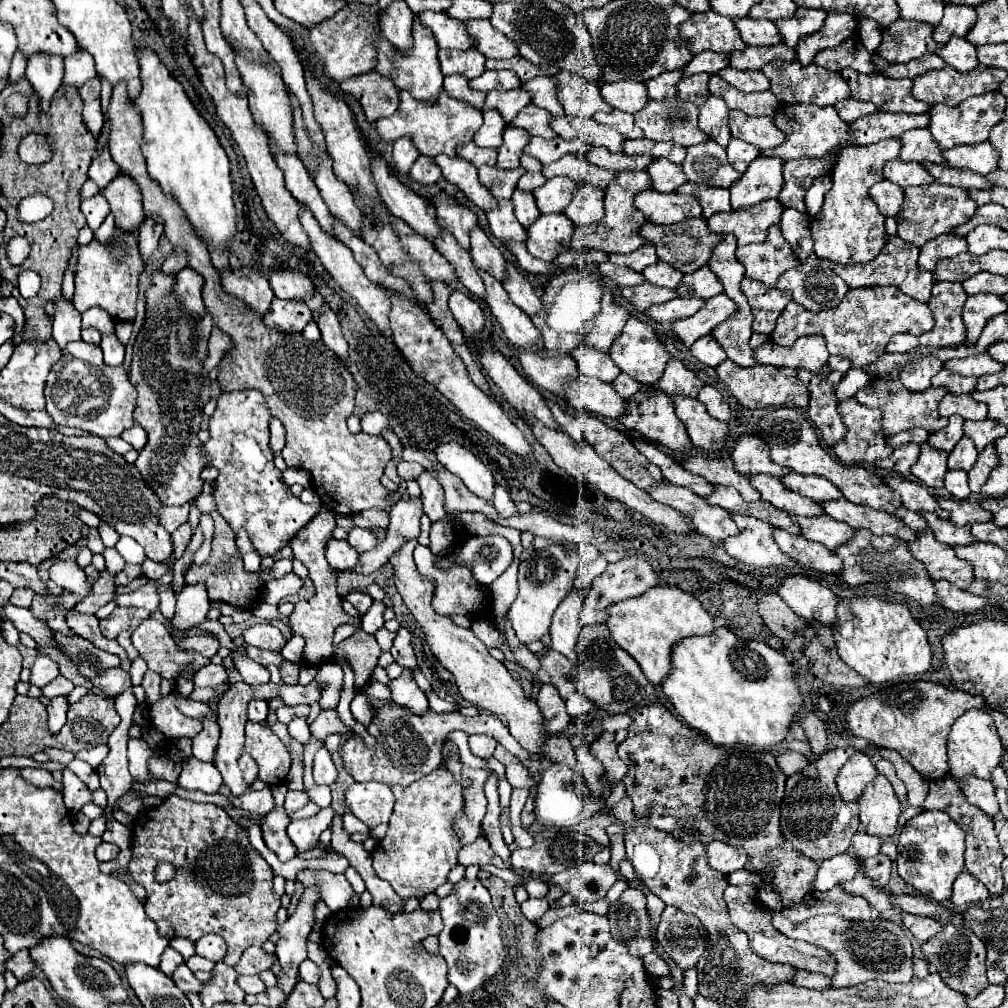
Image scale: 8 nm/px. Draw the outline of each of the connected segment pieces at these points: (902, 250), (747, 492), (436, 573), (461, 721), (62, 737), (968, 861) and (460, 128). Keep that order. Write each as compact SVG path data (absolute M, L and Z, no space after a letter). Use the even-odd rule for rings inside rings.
M887 236L885 246L881 250L881 254L865 264L845 264L845 266L835 266L837 274L851 286L851 288L861 288L861 286L895 286L899 288L903 294L921 300L921 302L929 302L931 298L931 288L933 288L933 274L931 272L921 272L917 270L917 256L919 256L919 248L901 240L899 236Z
M695 456L689 458L683 464L685 470L707 478L713 484L721 484L721 486L733 486L739 490L739 494L743 496L743 500L747 502L755 502L761 500L761 494L757 492L757 488L753 488L753 484L749 482L747 476L739 474L735 470L735 464L729 456Z
M418 544L413 552L413 558L418 572L433 580L435 584L435 594L433 594L433 610L443 616L453 616L453 614L465 614L471 618L485 618L489 616L489 608L483 604L483 590L481 586L473 580L473 574L465 566L451 566L448 569L439 569L436 562L441 556L431 554L429 547Z
M381 706L377 710L373 710L373 722L369 724L369 734L375 736L377 740L377 748L375 748L375 756L373 752L367 750L367 746L363 744L361 738L349 738L345 744L343 744L343 750L341 750L341 756L343 756L343 764L347 768L347 772L355 778L355 782L371 782L371 780L377 780L377 782L385 782L385 784L411 784L413 780L419 780L421 776L425 776L425 772L431 772L435 768L441 766L441 750L443 750L443 744L441 740L453 732L453 730L463 730L467 734L485 734L485 736L493 736L497 742L501 742L507 750L515 752L515 758L519 762L525 764L529 776L539 782L539 772L533 770L529 764L531 764L531 758L529 758L529 752L523 750L509 734L509 730L503 726L503 722L495 716L495 714L489 714L489 712L481 712L477 716L461 716L459 712L451 712L451 714L435 714L435 712L427 712L423 716L417 716L413 714L411 710L407 708L401 708L401 706Z
M87 694L69 706L67 724L57 736L53 736L49 746L57 746L69 752L89 750L97 744L105 744L117 724L119 714L115 710L115 702L105 696Z
M941 778L941 780L933 780L929 782L929 794L923 802L923 810L943 810L947 812L965 832L965 868L971 876L975 876L977 880L981 880L991 896L999 896L1003 892L1003 876L1001 876L1001 862L1003 862L1003 852L993 828L993 820L991 816L985 816L985 812L981 812L977 806L969 804L967 798L963 796L959 784L953 778Z
M401 90L399 98L401 98L401 102L399 102L397 112L389 118L377 120L377 124L375 124L377 134L379 134L381 142L387 142L387 144L395 142L397 138L407 136L415 144L415 148L429 158L437 156L439 152L445 152L447 156L455 156L455 146L463 144L463 142L471 142L473 134L477 132L477 128L481 126L481 120L483 120L481 110L477 110L461 100L455 100L451 96L445 96L445 92L441 92L435 106L415 102L407 90Z

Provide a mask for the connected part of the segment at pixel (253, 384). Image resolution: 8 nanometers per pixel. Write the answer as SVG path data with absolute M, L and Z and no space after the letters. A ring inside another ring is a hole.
M113 88L109 122L109 150L113 162L119 166L121 174L127 174L139 184L145 216L161 220L173 250L185 252L189 260L187 266L203 276L203 304L213 316L213 326L225 332L233 342L231 350L217 366L217 382L221 392L259 390L265 396L271 414L279 418L287 430L287 442L281 452L285 464L303 468L311 474L311 486L327 510L345 516L353 516L369 508L381 508L389 512L391 506L385 504L389 490L383 488L379 480L385 464L391 460L391 446L379 436L369 436L365 432L351 434L347 430L345 422L353 412L355 398L355 380L347 366L341 364L341 360L337 360L337 356L333 356L333 352L329 352L321 340L317 344L309 344L303 334L281 336L279 332L265 332L263 320L257 320L257 316L253 316L253 312L249 312L241 300L233 300L231 296L223 294L219 272L213 268L207 248L197 244L197 238L193 232L189 232L189 224L185 224L185 216L181 216L181 208L177 208L177 202L169 200L169 196L161 196L161 188L153 184L145 170L145 156L141 152L141 114L133 104L127 102L125 88Z

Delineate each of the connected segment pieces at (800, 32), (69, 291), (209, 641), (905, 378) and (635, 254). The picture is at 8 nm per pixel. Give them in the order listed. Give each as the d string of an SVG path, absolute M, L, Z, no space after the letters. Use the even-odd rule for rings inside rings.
M797 8L795 16L775 20L775 26L781 34L781 40L785 46L795 48L797 40L803 36L809 36L821 28L821 22L825 20L825 12L811 10L811 8Z
M71 258L69 268L67 268L67 272L65 272L65 278L63 278L63 298L65 298L67 302L73 300L73 274L75 274L75 260Z
M191 636L191 638L179 640L177 648L181 648L181 650L193 650L197 654L203 654L205 658L211 658L211 656L217 654L219 642L217 642L215 636Z
M925 356L909 366L905 366L901 370L901 376L899 380L903 382L903 386L907 390L913 390L913 392L921 392L921 390L927 390L931 386L931 378L943 368L943 362L933 358L933 356Z
M645 244L643 248L637 248L629 254L609 254L609 262L611 264L617 264L617 266L625 266L625 268L631 268L635 272L641 272L645 266L657 262L657 254L655 254L655 248Z

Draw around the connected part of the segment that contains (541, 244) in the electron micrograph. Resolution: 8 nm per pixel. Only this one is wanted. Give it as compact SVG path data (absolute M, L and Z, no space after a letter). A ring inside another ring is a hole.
M545 214L539 216L527 230L527 250L531 256L551 262L557 254L567 252L571 248L571 236L573 236L575 224L565 214Z

